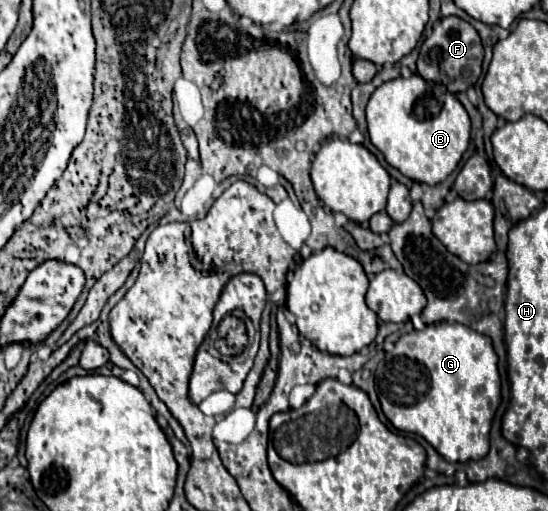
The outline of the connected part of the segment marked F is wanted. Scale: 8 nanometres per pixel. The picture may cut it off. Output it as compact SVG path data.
M446 16L434 22L432 34L422 42L418 54L418 74L444 84L452 94L466 92L482 74L482 42L478 32L458 16Z

